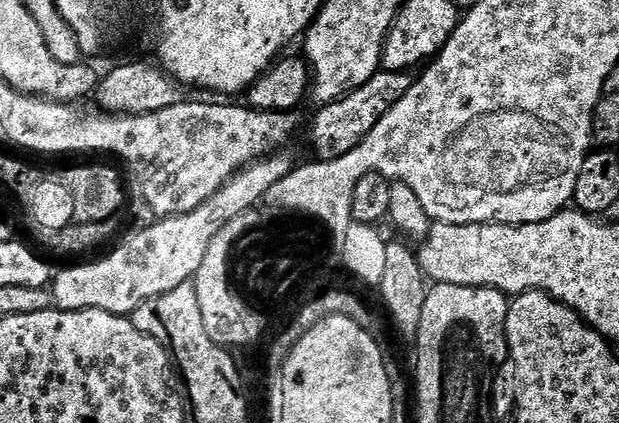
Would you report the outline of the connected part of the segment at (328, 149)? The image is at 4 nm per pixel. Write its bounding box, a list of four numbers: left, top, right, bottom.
[312,70,413,160]

